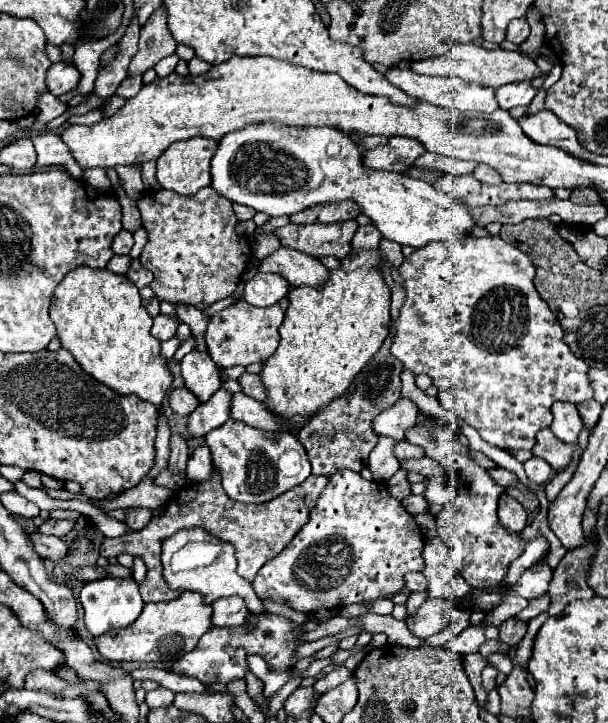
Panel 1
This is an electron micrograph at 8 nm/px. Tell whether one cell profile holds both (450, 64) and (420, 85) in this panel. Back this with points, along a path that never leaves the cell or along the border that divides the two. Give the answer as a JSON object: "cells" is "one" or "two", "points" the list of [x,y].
{"cells":"two","points":[[410,69],[422,75],[456,76],[471,84],[496,89]]}

